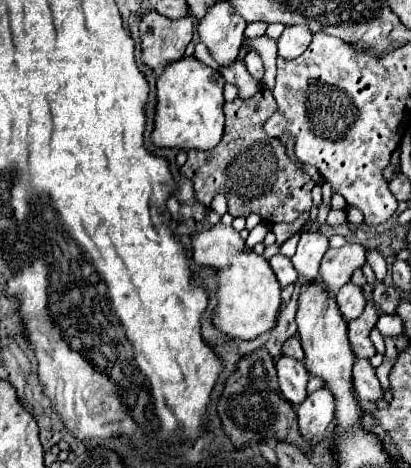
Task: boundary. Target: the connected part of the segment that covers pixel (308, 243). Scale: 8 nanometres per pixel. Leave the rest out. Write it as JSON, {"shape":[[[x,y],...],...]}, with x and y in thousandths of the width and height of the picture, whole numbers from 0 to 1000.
{"shape":[[[740,496],[725,517],[725,534],[710,547],[710,564],[725,581],[725,607],[759,607],[774,598],[779,556],[798,534],[798,509],[783,496]]]}

